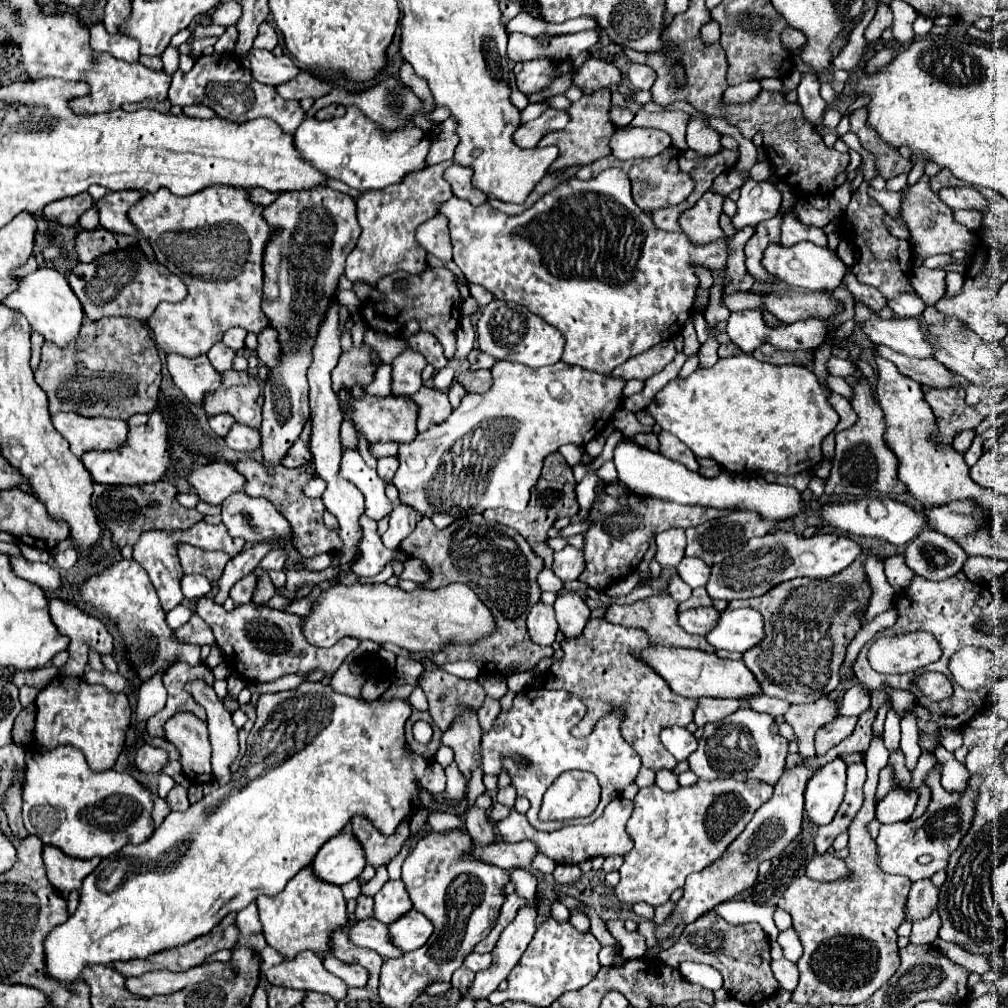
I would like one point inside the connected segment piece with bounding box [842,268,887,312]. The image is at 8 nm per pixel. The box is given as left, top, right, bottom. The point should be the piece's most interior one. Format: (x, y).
(871, 297)

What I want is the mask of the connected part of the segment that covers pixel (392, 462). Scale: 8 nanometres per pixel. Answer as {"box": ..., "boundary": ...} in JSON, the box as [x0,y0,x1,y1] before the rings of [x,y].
{"box":[377,456,397,480],"boundary":[[[389,456],[389,458],[379,458],[377,462],[379,462],[377,464],[379,476],[385,478],[385,480],[391,480],[395,476],[395,472],[397,472],[397,458],[395,456]]]}

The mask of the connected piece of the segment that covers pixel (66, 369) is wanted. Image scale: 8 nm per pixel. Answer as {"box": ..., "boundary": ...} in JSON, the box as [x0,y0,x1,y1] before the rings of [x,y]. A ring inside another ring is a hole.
{"box":[35,316,161,420],"boundary":[[[117,316],[101,318],[97,322],[83,324],[81,338],[69,348],[57,348],[53,342],[45,342],[41,348],[41,364],[35,370],[35,382],[47,394],[51,414],[75,412],[89,418],[105,416],[129,420],[133,414],[151,414],[155,410],[161,384],[161,360],[149,330],[139,320]]]}

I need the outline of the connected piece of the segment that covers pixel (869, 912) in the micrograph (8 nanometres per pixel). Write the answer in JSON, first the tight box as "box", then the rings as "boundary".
{"box":[779,734,911,1006],"boundary":[[[883,734],[881,736],[873,736],[871,740],[871,746],[867,750],[867,760],[865,760],[865,766],[867,766],[867,782],[865,782],[865,804],[863,808],[857,812],[857,816],[853,818],[853,822],[849,824],[849,856],[845,858],[847,862],[847,868],[849,868],[849,876],[845,876],[845,880],[833,880],[833,882],[817,882],[817,880],[811,880],[807,876],[801,876],[801,878],[795,878],[793,884],[785,890],[783,898],[779,900],[779,908],[787,910],[791,916],[793,916],[793,928],[797,930],[799,938],[801,938],[801,944],[803,944],[803,956],[799,958],[797,962],[797,968],[799,968],[799,984],[797,988],[793,990],[793,1002],[801,1002],[801,1004],[813,1004],[813,1006],[823,1006],[823,1004],[859,1004],[859,1002],[865,1002],[869,1000],[899,968],[899,946],[897,946],[897,926],[903,922],[903,906],[905,906],[905,900],[907,900],[907,894],[909,894],[909,888],[911,888],[911,880],[907,876],[897,876],[897,874],[885,874],[877,868],[877,846],[875,842],[871,840],[869,836],[869,830],[867,830],[867,824],[875,818],[875,790],[877,790],[877,776],[881,772],[881,768],[885,768],[889,760],[889,750],[885,748],[883,744]]]}

